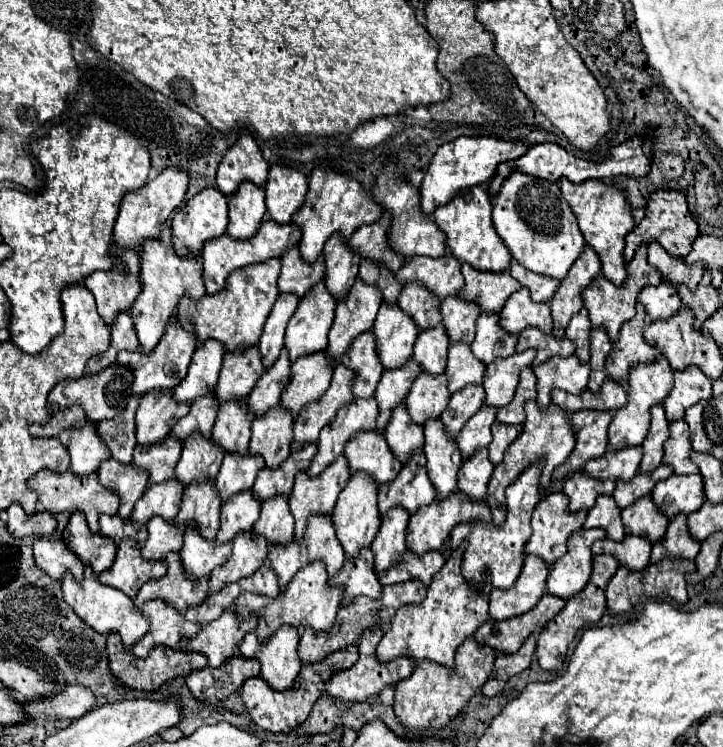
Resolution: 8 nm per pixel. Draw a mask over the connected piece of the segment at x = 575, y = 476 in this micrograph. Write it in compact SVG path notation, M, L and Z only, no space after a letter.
M582 471L572 473L566 483L564 483L564 493L570 499L568 509L580 511L580 509L590 509L600 495L612 495L614 491L614 481L598 481L594 477L584 475Z

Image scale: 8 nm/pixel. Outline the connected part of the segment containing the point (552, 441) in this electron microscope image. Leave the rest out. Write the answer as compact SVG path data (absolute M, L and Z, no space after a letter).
M528 401L526 403L526 423L524 423L524 429L520 433L520 437L506 449L504 453L504 459L502 463L498 463L494 467L494 473L490 477L490 483L488 483L488 493L486 493L486 505L490 507L492 511L492 523L496 527L500 527L506 519L506 503L504 503L504 491L508 485L512 485L524 469L528 469L530 465L538 463L538 461L544 461L544 467L542 467L542 477L540 477L540 483L542 483L542 493L546 489L546 485L550 483L550 475L552 471L562 465L566 461L566 457L570 455L570 451L574 449L574 431L566 419L566 413L562 409L558 409L556 405L550 405L548 409L538 409L534 401Z

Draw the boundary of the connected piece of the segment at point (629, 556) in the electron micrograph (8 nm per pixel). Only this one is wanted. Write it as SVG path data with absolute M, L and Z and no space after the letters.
M634 535L624 537L624 541L620 541L620 543L616 543L612 539L602 539L602 541L594 541L594 545L592 545L594 555L610 553L618 559L620 567L626 567L630 571L642 571L648 565L650 549L652 549L652 545L646 539L634 537Z

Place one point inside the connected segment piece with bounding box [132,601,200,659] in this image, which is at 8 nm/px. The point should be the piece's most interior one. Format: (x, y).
(167, 626)

